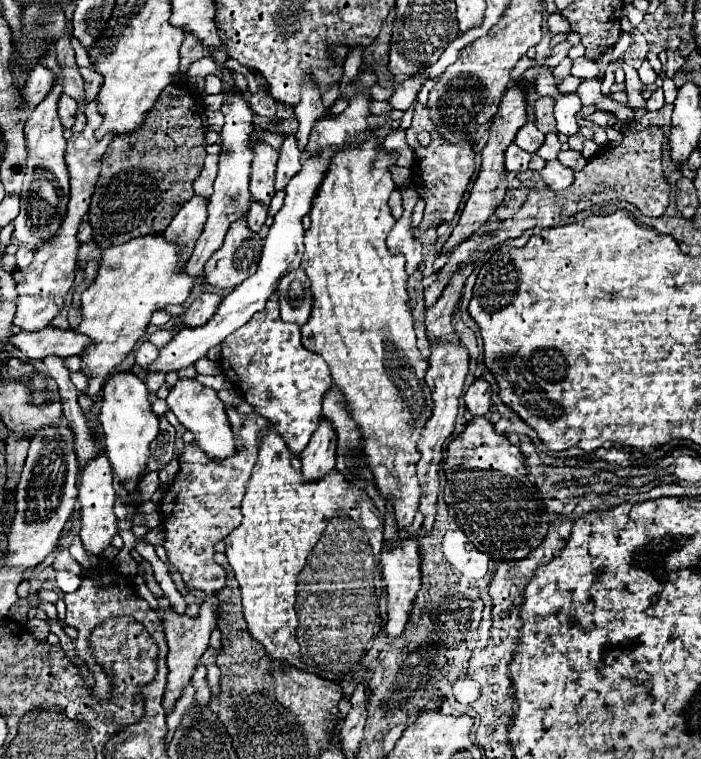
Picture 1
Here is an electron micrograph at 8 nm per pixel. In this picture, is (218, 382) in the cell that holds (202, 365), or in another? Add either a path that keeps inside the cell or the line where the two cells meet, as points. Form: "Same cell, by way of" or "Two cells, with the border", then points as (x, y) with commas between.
Two cells, with the border (198, 374), (206, 376), (215, 376), (220, 374), (221, 371)

